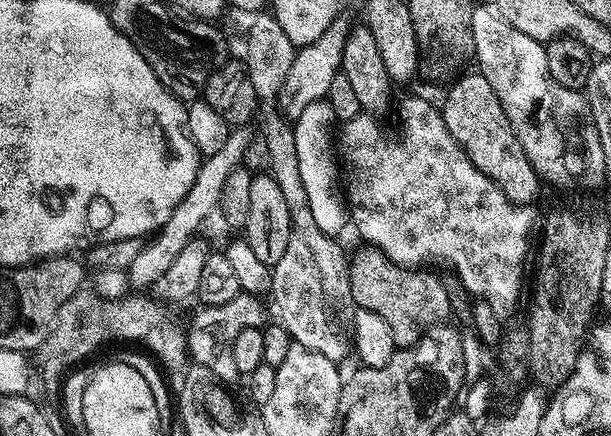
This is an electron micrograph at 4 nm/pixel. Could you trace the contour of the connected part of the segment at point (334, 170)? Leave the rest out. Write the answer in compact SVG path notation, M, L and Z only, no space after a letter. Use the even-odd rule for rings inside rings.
M326 99L304 106L304 110L293 117L292 127L296 138L296 158L300 161L300 178L304 181L304 191L308 193L312 218L324 234L341 237L341 232L348 228L348 205L340 187L340 161L335 152L336 121L332 106Z

